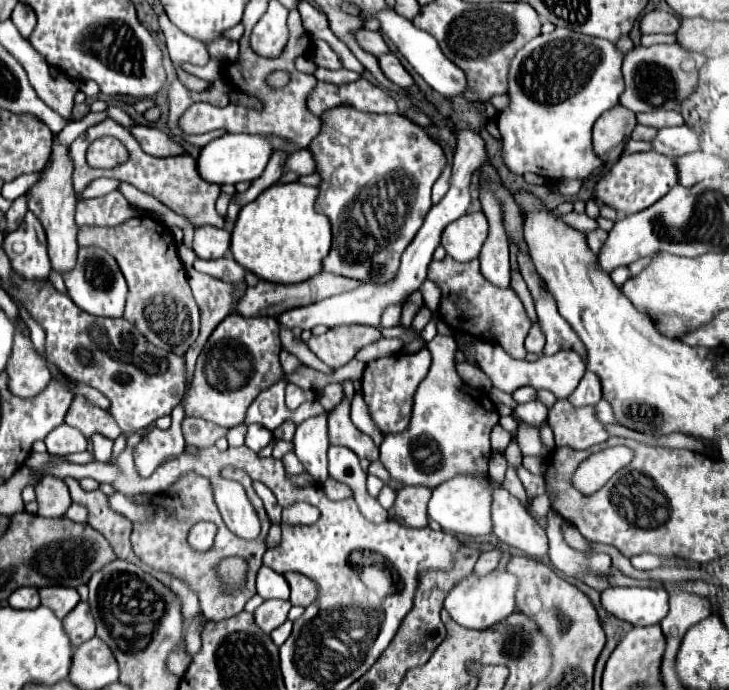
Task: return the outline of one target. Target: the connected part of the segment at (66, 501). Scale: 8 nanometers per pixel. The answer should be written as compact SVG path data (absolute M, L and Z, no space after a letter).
M54 475L50 479L40 479L34 489L40 517L62 517L68 511L72 499L62 479Z

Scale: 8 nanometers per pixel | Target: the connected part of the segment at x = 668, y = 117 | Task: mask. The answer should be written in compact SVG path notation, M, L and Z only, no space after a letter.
M664 109L640 113L640 115L636 115L636 119L640 125L648 125L648 127L656 127L656 129L684 125L684 117L678 111L664 111Z

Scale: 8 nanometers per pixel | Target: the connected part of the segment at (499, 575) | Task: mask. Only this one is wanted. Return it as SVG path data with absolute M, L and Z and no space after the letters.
M492 571L488 575L476 575L470 573L460 581L446 597L444 609L450 613L450 617L468 629L488 629L496 625L498 621L506 619L512 611L516 611L516 589L518 581L508 571Z

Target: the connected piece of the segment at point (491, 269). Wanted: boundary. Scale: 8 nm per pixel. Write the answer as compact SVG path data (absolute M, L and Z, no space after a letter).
M484 209L484 215L490 223L490 235L480 253L482 275L494 285L508 287L510 285L510 253L508 253L508 237L502 225L502 209L492 211Z

